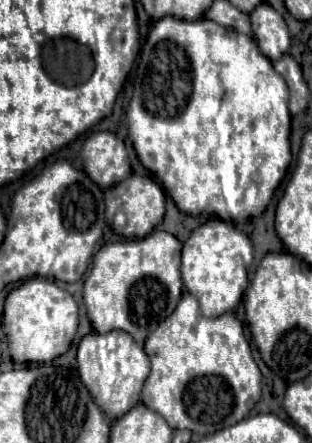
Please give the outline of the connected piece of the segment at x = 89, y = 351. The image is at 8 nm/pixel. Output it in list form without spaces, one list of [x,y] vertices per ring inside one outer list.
[[[110,331],[104,335],[86,335],[78,345],[76,360],[82,383],[108,419],[122,417],[140,401],[140,391],[150,373],[150,361],[144,353],[144,347],[138,345],[128,333]]]

